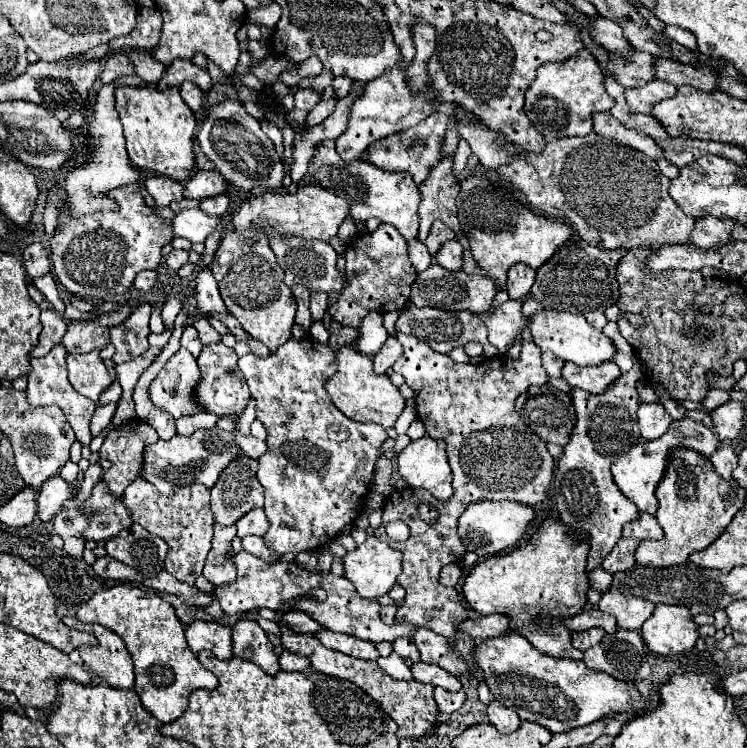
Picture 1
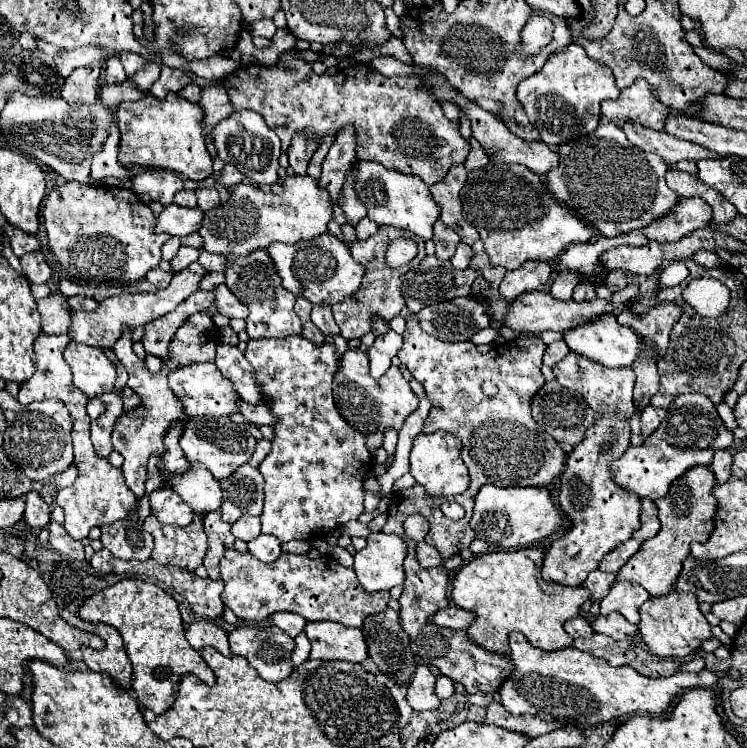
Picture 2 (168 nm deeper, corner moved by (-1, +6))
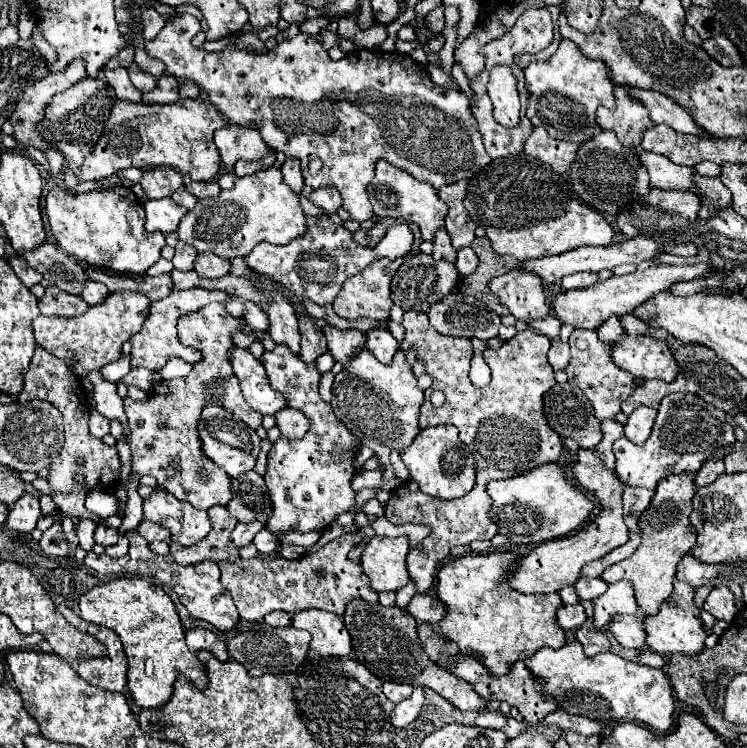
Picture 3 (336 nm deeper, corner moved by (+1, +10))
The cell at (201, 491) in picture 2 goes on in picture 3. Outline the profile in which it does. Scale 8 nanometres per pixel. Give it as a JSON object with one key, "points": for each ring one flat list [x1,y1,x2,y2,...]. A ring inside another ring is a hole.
{"points":[[206,304,198,312,184,314,178,318,178,340,200,350,202,360,194,364,194,370,186,378,174,378,154,386,146,402,124,398,124,412,130,424,130,436,126,440,132,450,132,472,138,476,154,476,170,494,190,502,198,510,208,510,216,504,226,506,232,498,230,476,202,454,196,426,206,406,222,402,224,392,216,388,216,380,234,376,228,354,234,348,234,332,242,332,242,324,244,318,228,314,224,304]]}

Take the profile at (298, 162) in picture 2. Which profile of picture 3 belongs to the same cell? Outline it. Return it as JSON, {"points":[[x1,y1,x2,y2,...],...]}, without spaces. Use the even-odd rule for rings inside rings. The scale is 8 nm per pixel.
{"points":[[288,158,284,164,282,164,282,178,284,182,296,192,300,194,302,192,302,186,304,186,304,178,302,178,302,170,300,170,300,162,296,158]]}

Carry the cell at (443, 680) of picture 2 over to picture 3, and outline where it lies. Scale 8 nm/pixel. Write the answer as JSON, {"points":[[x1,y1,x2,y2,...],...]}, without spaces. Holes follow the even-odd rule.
{"points":[[416,688,410,696,412,696,412,698,406,698,406,700,402,700,402,702,398,702,398,704,394,706,394,710,390,712,390,724,392,724,394,728,404,728,404,726,408,726,408,724,414,722,416,716,420,714,422,704,424,704,424,692,422,692,422,688]]}

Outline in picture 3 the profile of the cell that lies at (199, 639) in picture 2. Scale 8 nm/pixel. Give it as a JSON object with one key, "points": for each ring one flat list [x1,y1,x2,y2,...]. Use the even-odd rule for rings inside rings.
{"points":[[194,628,186,632,186,644,192,652,200,652,200,650,208,650,210,654,214,654,214,658,218,658,220,662,228,660,228,650,224,640,220,640,218,634,214,634,212,630,204,630,204,628]]}

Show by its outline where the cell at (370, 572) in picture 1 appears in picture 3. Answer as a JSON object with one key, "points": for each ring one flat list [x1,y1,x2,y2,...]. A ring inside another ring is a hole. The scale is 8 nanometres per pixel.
{"points":[[374,536,362,552,362,568,370,578,370,586,376,592,400,590,410,582,406,570,406,556,410,552,410,540,406,536,382,538]]}

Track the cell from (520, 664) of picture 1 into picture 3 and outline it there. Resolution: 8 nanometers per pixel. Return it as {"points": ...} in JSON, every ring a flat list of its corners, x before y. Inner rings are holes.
{"points":[[576,640,558,650,540,648,526,660,526,666,534,676,546,682,546,698,556,698,562,710,568,710,570,714,580,714,592,720,604,718,616,722,642,722,658,732,666,732,674,722,672,714,676,704,664,670,624,660,612,652,588,658]]}

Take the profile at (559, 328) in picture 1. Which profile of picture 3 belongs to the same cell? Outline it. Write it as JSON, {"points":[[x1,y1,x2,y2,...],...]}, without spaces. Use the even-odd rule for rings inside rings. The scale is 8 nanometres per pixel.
{"points":[[614,316,614,318,608,318,600,328,596,328,598,336,604,340,604,342,612,342,614,348,612,348,612,358,614,358,614,364,626,372,630,372,636,380,642,378,642,380,664,380,664,382,672,382,676,376,678,376,678,362,676,358,672,356,672,350,668,348,666,342,660,342,648,334,644,336,630,336,626,334,626,330,622,328,620,320]]}

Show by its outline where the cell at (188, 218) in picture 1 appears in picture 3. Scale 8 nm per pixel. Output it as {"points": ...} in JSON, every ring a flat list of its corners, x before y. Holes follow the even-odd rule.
{"points":[[162,198,162,200,148,200,144,202,144,210,146,210,146,230,148,232,176,232,178,224,182,220,182,216,188,210,182,210,182,206,174,204,174,200,170,198]]}

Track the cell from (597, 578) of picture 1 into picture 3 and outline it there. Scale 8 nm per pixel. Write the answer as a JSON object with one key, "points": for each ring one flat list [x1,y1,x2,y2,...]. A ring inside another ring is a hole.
{"points":[[580,578,574,588,580,600,596,600,606,592,608,584,602,578]]}

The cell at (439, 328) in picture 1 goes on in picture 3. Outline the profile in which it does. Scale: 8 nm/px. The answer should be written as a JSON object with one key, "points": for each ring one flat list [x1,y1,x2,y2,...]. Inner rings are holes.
{"points":[[450,292,442,302,436,302,428,312,430,324,440,334,490,340,498,336,500,316,492,312,482,300]]}

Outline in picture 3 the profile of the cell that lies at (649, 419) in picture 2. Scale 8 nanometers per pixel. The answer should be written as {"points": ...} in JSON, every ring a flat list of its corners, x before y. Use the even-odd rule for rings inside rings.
{"points":[[638,406,630,416,628,422,624,424,624,436,634,442,634,444,642,444,648,440,650,430,654,426,654,418,656,418,656,410,648,408,648,406]]}

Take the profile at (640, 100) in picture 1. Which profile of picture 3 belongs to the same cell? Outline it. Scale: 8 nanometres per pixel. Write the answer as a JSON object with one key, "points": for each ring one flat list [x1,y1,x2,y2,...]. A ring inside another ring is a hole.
{"points":[[626,86,614,88,616,96,616,110,608,110,600,106,596,110,596,122,602,130,610,130,622,142,622,146,640,146,644,132,654,126,650,120,648,110,632,100,626,92]]}

